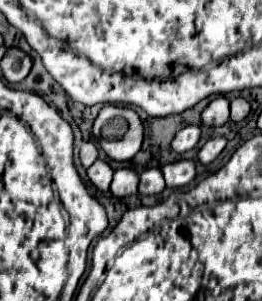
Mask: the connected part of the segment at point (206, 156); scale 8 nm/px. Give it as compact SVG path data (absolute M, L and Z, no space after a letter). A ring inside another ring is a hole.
M213 137L213 139L209 139L209 141L199 149L197 159L199 159L201 163L211 163L211 161L225 149L225 145L227 145L227 139L225 139L225 137Z

